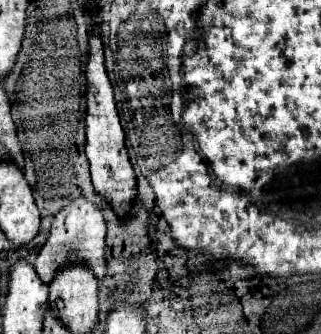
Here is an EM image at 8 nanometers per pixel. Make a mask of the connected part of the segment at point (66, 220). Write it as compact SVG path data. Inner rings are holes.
M84 194L72 198L70 206L64 206L54 216L50 236L38 252L34 268L40 276L40 280L52 282L52 270L56 270L56 266L60 266L60 262L64 262L64 254L68 254L68 250L80 250L80 254L84 254L84 258L88 258L88 266L92 266L96 278L102 278L106 274L106 268L104 268L104 236L106 236L106 222L104 222L104 216L102 216L102 208L92 204Z

